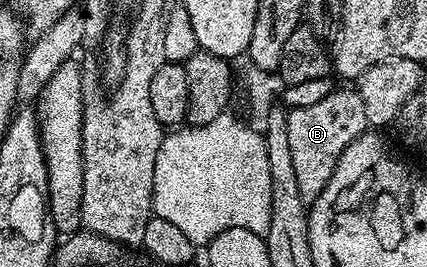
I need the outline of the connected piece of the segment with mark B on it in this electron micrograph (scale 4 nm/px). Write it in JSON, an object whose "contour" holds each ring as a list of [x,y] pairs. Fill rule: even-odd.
{"contour":[[[335,89],[314,105],[288,111],[286,134],[290,137],[290,158],[294,160],[298,190],[305,203],[312,204],[320,196],[322,189],[326,189],[326,181],[330,181],[338,165],[338,157],[342,157],[346,145],[350,145],[367,130],[366,108],[362,106],[362,97],[356,89]]]}

